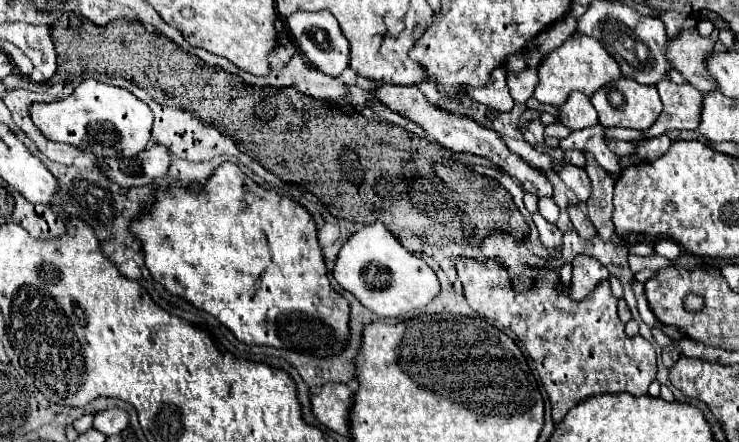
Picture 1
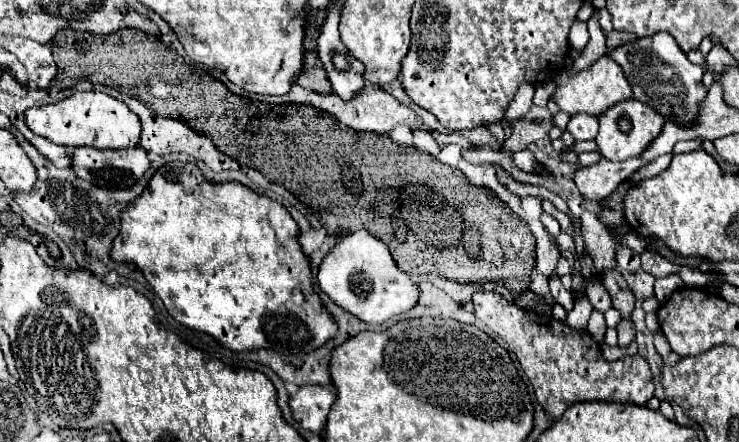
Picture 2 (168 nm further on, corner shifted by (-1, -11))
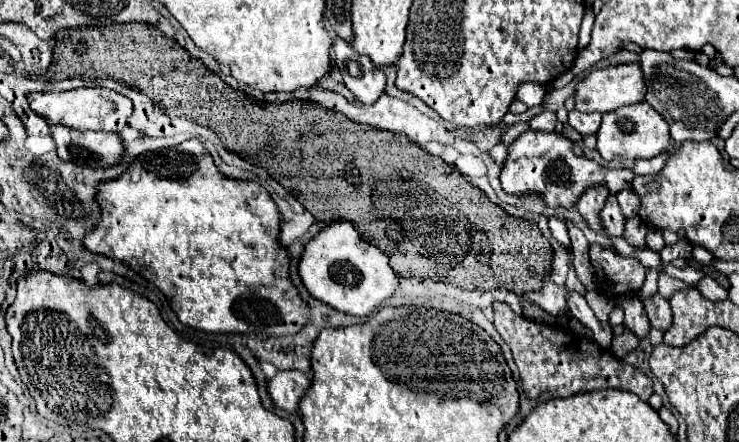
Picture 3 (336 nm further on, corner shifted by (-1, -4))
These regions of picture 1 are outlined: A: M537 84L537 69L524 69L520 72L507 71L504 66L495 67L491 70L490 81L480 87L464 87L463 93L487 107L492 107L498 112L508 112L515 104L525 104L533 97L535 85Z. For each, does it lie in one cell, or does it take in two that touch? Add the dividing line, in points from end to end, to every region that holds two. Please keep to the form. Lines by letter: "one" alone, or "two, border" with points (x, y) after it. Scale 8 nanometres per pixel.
A: two, border (507, 71), (505, 73), (505, 83), (509, 95), (515, 103)

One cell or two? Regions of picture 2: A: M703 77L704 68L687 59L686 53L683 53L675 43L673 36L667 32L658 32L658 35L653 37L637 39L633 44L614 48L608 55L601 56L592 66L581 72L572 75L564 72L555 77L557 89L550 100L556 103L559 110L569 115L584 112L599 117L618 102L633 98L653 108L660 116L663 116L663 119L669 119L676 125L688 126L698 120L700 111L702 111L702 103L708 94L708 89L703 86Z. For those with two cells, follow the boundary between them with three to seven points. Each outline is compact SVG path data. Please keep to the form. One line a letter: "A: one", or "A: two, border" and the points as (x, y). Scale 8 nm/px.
A: two, border (607, 55), (622, 70), (633, 97)

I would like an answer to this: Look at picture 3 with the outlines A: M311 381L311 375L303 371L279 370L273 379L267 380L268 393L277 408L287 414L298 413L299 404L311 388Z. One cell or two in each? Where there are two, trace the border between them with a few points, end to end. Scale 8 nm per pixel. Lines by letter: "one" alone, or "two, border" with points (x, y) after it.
A: one

